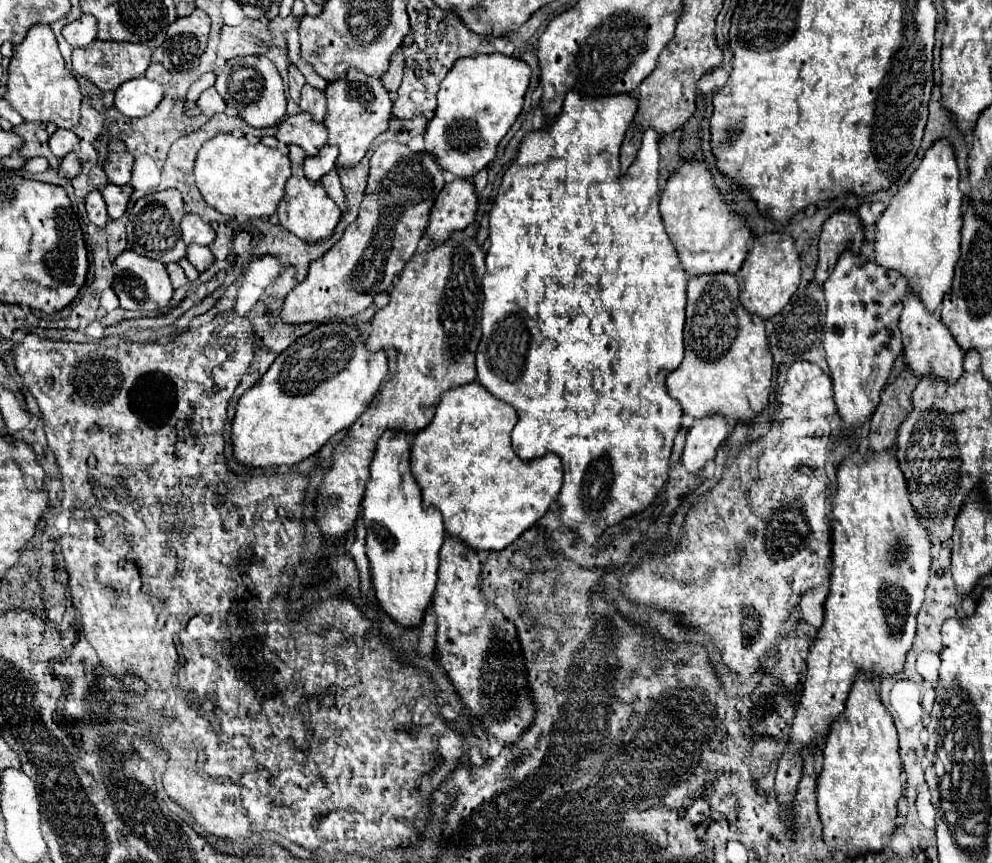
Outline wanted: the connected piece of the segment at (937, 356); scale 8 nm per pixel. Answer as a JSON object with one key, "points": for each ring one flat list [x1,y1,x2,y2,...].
{"points":[[909,292,909,296,903,302,899,328,903,332,905,362,917,376,937,374,947,382,955,382,961,376,961,372,963,372,963,350,957,346,955,338,949,334,949,330,941,322,941,318,937,318,935,314,929,314,929,310,925,310,925,306,921,306,921,300,913,292]]}

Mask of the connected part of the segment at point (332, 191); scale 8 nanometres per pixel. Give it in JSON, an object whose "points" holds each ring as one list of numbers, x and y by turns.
{"points":[[329,172,325,174,325,178,321,178,321,184,325,186,327,194,337,202,337,206,341,208,341,212,345,212,345,198,343,198,343,190,341,190,341,182,337,178,337,172]]}

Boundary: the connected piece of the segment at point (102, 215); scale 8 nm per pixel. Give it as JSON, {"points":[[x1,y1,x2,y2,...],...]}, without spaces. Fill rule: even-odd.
{"points":[[93,190,93,192,87,196,85,208,87,208,87,218,89,218,89,222,95,224,97,228,105,228,105,224,107,224,107,208,105,208,105,202,103,202,99,190]]}

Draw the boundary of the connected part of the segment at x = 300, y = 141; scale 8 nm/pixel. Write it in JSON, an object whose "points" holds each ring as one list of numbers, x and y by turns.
{"points":[[305,112,285,118,277,128,277,140,281,144,297,144,307,156,315,156,327,144,327,134,325,124,313,122]]}

